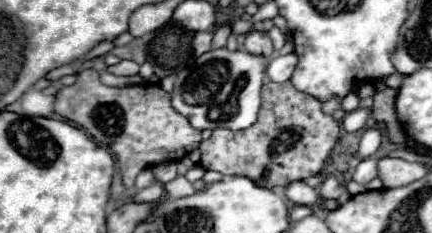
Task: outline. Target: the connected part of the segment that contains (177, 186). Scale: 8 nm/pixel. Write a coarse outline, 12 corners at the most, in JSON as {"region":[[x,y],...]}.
{"region":[[177,177],[165,185],[171,197],[193,193],[193,185],[185,177]]}

